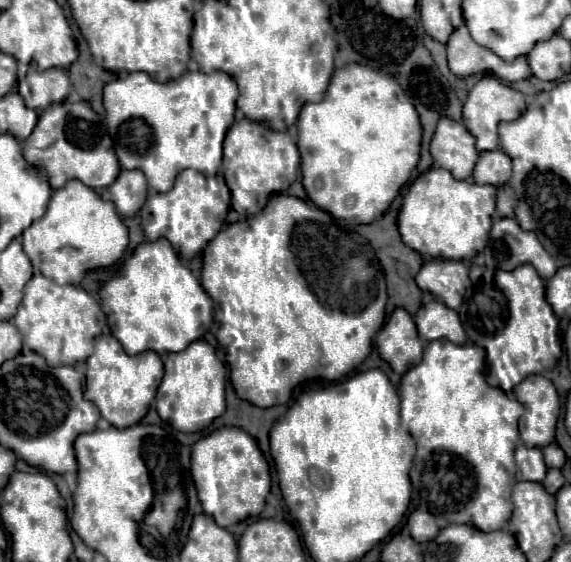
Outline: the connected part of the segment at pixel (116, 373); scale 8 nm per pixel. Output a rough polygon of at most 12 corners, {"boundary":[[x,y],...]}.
{"boundary":[[99,336],[85,398],[115,428],[141,422],[163,378],[153,350]]}

